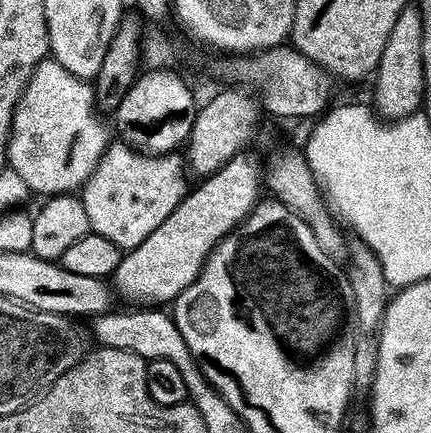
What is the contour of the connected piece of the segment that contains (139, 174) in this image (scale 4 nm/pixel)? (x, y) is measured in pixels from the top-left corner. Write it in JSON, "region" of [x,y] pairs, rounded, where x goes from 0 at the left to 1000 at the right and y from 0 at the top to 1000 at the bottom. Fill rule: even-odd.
{"region":[[[285,328],[253,330],[190,436],[206,529],[225,545],[255,550],[255,559],[283,577],[339,559],[339,550],[404,494],[413,467],[436,450],[441,423],[427,397],[425,358],[346,360]]]}

